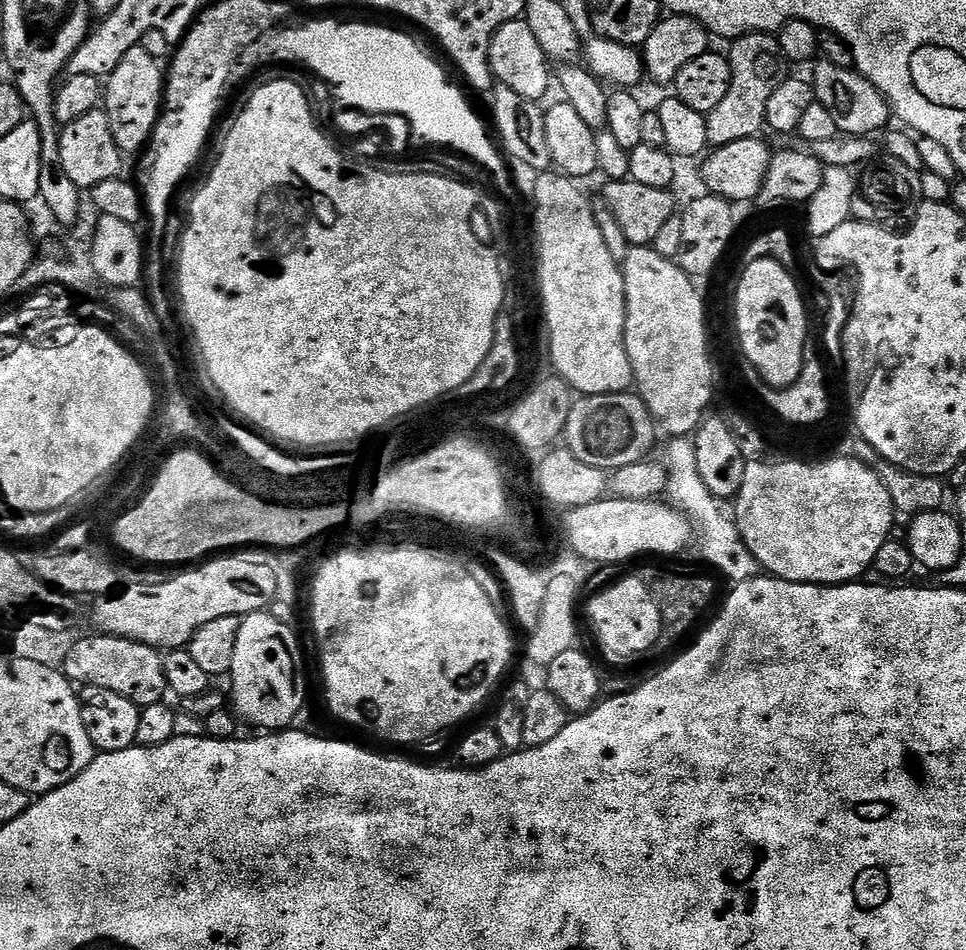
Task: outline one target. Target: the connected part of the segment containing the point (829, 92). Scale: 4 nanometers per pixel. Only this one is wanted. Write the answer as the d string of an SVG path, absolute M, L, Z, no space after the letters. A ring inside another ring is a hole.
M821 59L816 66L812 76L810 75L814 100L815 103L826 106L826 111L834 117L837 133L844 136L868 138L874 134L871 132L880 134L889 127L890 109L888 102L865 76L861 76L859 72L850 68L834 66L826 59Z

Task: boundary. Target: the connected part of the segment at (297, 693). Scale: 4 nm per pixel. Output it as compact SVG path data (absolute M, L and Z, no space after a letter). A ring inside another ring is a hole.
M268 610L252 612L241 619L230 673L230 704L241 721L249 720L260 730L288 730L293 727L291 719L293 712L300 707L303 691L299 655L296 655L298 646L298 640L292 640L288 634L287 625L274 618Z

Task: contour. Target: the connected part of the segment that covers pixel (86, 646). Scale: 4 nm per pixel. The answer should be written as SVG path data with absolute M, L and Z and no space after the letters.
M81 635L74 642L63 664L62 671L73 685L122 694L122 698L130 698L139 709L159 704L169 695L164 658L157 649L121 636L91 635Z

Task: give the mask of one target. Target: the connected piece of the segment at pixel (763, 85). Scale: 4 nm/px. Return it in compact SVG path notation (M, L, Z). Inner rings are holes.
M751 32L731 41L729 48L732 49L727 49L726 55L730 62L730 90L726 90L726 98L722 98L720 105L706 113L706 138L712 148L721 148L747 136L759 137L766 128L766 106L786 78L786 61L775 35Z

